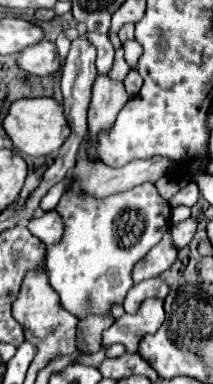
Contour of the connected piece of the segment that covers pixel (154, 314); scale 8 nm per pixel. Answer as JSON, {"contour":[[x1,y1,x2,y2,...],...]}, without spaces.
{"contour":[[149,298,141,304,137,314,123,314,111,328,103,332,103,346,111,344,125,344,127,352,135,352,139,340,145,334,157,332,157,328,163,324,165,312,163,312,163,300]]}

